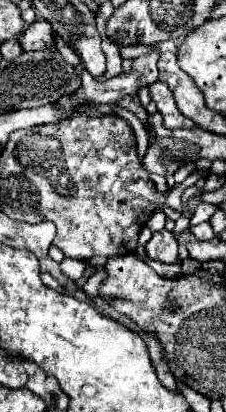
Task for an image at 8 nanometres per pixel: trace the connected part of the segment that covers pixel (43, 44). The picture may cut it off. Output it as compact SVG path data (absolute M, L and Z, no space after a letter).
M44 19L32 23L22 35L20 35L20 45L22 49L46 49L46 51L56 51L54 49L54 39L52 39L52 27Z

